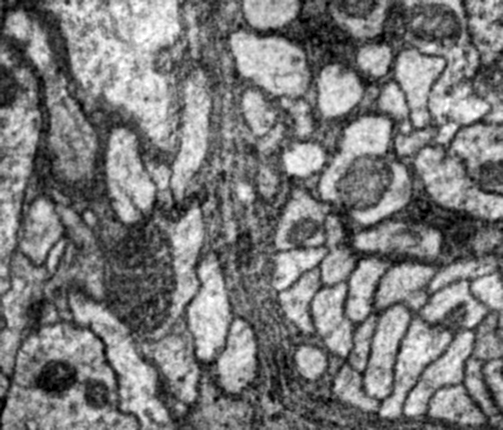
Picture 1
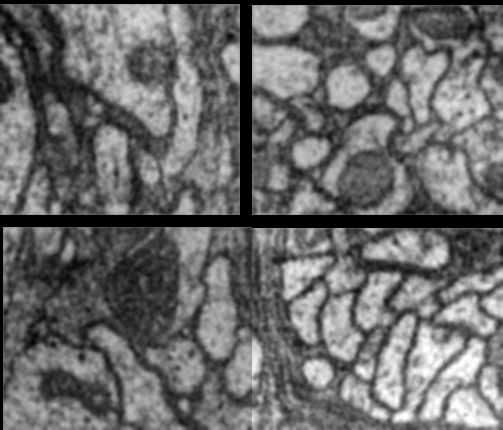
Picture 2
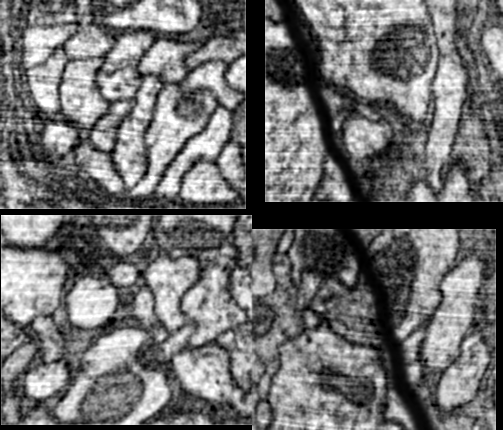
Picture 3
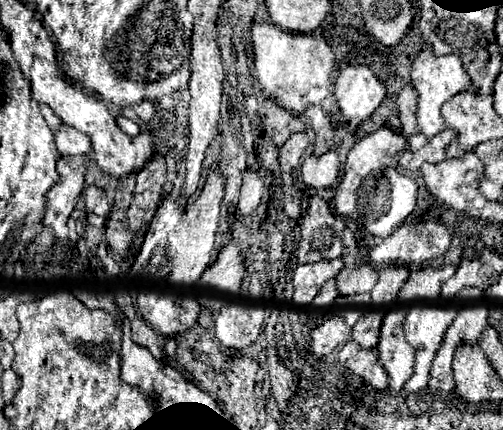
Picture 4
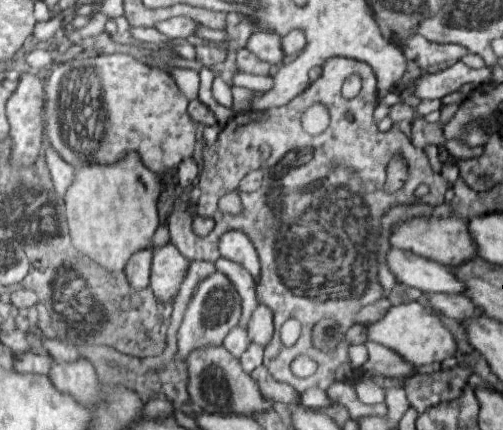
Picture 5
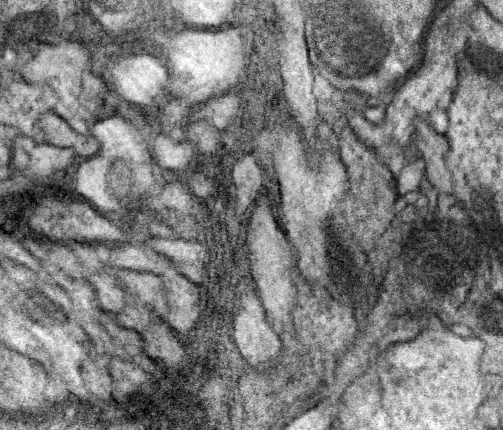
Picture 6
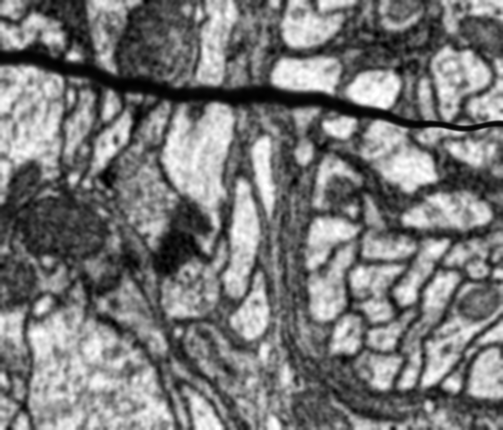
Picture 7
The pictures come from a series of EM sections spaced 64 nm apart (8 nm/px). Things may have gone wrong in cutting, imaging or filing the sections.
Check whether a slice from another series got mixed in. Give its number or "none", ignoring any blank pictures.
5

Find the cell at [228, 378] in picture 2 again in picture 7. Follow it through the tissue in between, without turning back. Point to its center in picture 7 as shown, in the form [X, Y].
[250, 322]

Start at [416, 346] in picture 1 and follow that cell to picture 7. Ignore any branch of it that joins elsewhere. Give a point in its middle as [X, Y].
[477, 306]

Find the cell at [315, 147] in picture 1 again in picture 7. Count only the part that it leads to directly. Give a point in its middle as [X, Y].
[341, 129]

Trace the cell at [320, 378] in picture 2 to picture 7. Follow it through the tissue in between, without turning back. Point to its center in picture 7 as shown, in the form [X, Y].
[346, 340]

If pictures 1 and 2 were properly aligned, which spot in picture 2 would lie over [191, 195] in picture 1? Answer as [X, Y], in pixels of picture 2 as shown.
[179, 196]

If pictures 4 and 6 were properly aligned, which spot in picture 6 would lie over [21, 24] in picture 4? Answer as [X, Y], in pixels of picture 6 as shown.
[457, 13]

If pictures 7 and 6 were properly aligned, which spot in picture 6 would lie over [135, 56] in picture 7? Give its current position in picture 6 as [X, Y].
[370, 44]

